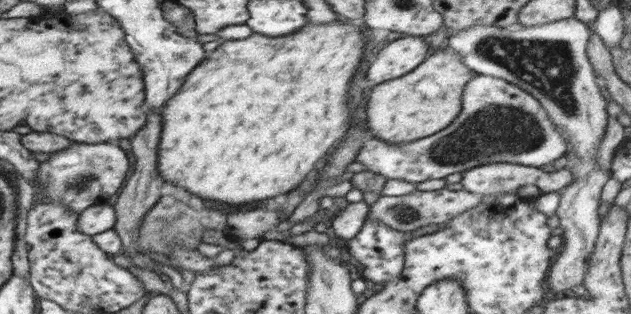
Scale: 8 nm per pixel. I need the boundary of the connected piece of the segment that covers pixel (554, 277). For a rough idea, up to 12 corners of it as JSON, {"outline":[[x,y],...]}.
{"outline":[[588,24],[450,31],[476,74],[537,98],[573,182],[555,214],[551,292],[584,284],[612,173]]}

